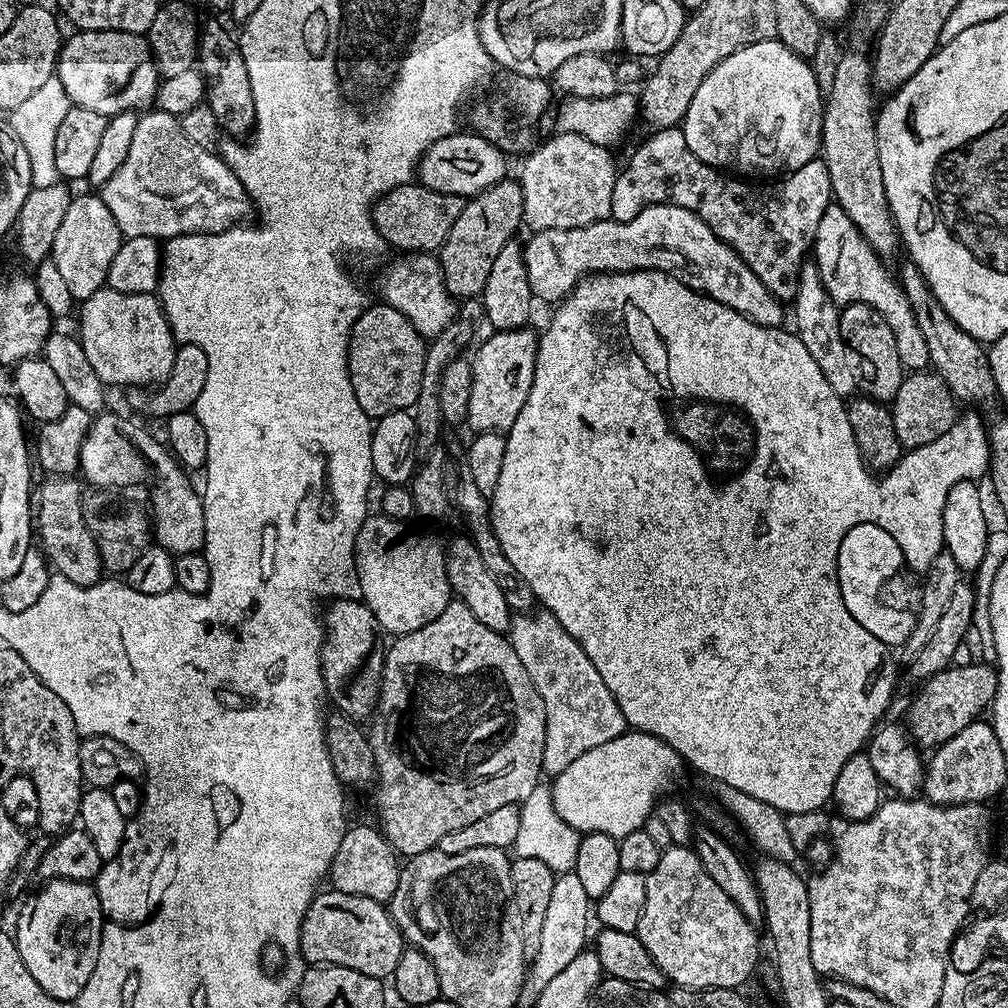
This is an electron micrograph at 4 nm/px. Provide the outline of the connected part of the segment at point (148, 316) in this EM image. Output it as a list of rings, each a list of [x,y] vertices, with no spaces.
[[[105,286],[90,294],[79,305],[78,314],[79,310],[80,345],[105,386],[152,386],[166,380],[174,365],[178,342],[172,336],[164,307],[153,293],[122,294]]]

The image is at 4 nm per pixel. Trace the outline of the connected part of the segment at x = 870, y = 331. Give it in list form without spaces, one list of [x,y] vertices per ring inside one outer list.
[[[845,304],[839,311],[842,338],[858,352],[865,367],[859,391],[872,400],[891,402],[898,394],[898,386],[902,386],[906,375],[906,362],[898,354],[894,330],[890,330],[886,318],[882,318],[874,306]]]

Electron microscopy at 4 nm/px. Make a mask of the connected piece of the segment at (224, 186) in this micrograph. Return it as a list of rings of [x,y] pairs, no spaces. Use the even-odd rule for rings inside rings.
[[[159,110],[148,111],[143,113],[145,116],[141,115],[137,119],[126,162],[118,166],[114,178],[110,178],[98,192],[100,199],[106,202],[106,206],[110,206],[121,233],[125,237],[153,236],[157,242],[167,242],[173,236],[195,232],[225,232],[227,228],[237,227],[247,217],[244,215],[248,208],[250,212],[248,192],[242,182],[238,182],[238,178],[215,151],[190,142],[190,138],[186,138],[180,128],[177,117]]]

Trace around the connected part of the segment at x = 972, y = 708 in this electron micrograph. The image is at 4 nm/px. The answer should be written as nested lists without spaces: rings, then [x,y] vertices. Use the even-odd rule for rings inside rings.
[[[988,662],[980,664],[953,663],[951,668],[934,674],[929,680],[919,685],[920,693],[912,700],[908,708],[908,724],[906,731],[921,749],[935,750],[954,734],[966,730],[970,722],[981,715],[980,712],[989,707],[996,698],[998,678],[995,667]]]

